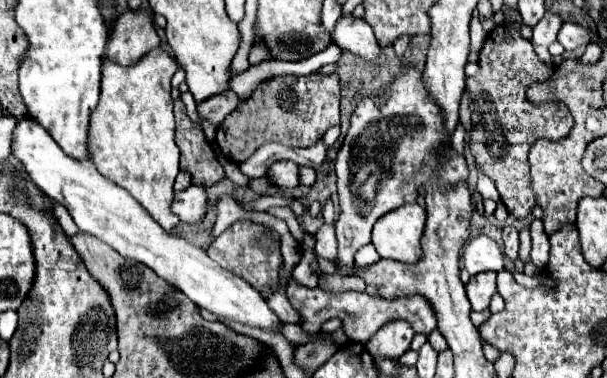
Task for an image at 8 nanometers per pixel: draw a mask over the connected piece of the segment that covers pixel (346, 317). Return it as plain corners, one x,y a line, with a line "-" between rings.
289,276
287,280
287,288
285,288
287,300
291,302
291,306
299,312
301,322
299,326
309,334
315,336
321,330
321,324
331,320
331,318
341,318
342,329
350,340
355,342
367,342
381,326
385,326
387,322
393,320
405,320
411,324
411,328
419,334
429,336
435,326
435,312
429,306
429,302
423,296
413,296
413,298
395,298
395,300
385,300
385,298
373,298
367,292
359,294
359,292
341,292
341,294
333,294
333,292
325,292
321,288
307,288
301,286
299,282
293,280
293,276

